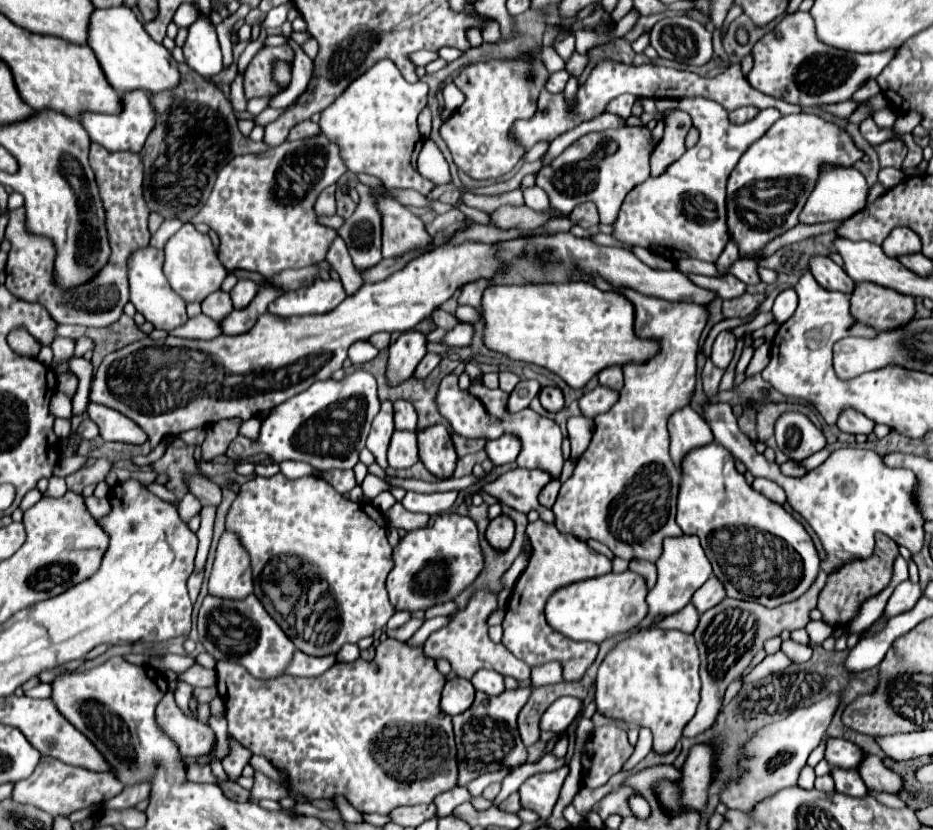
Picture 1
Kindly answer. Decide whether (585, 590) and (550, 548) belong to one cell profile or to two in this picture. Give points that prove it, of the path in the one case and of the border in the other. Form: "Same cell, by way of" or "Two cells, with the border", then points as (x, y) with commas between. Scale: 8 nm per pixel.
Two cells, with the border (596, 644), (572, 641), (565, 635), (558, 633), (546, 619), (546, 603), (562, 587), (569, 587), (574, 583), (612, 572)

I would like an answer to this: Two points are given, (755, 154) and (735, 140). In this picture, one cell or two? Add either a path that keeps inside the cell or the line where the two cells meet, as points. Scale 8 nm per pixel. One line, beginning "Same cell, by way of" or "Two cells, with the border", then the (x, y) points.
Two cells, with the border (732, 172), (738, 164), (740, 157), (746, 152), (746, 149), (753, 145), (754, 141), (758, 141), (760, 137), (763, 137), (768, 130)

